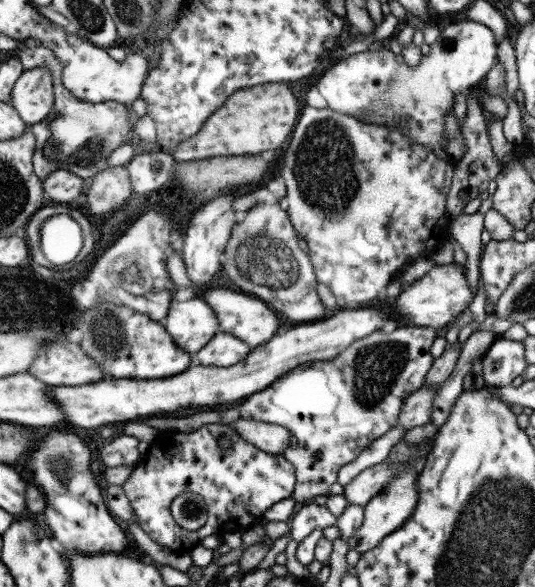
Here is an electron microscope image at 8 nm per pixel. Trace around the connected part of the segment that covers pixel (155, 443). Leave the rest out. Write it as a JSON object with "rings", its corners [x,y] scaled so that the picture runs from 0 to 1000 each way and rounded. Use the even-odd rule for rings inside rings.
{"rings":[[[387,721],[351,738],[295,734],[277,755],[271,773],[258,780],[234,823],[224,826],[239,848],[247,872],[256,879],[256,896],[290,927],[297,925],[323,944],[338,947],[353,945],[357,935],[374,927],[374,922],[383,913],[402,911],[406,899],[409,899],[411,908],[439,906],[439,896],[443,899],[462,899],[465,893],[486,891],[499,865],[514,859],[514,855],[544,845],[550,821],[548,792],[531,782],[529,773],[508,775],[492,770],[477,763],[469,755],[458,753],[430,727],[409,721]],[[421,744],[428,750],[432,760],[411,768],[409,761],[406,761],[406,753]],[[348,835],[374,845],[383,857],[385,888],[368,903],[351,905],[335,899],[318,874],[320,853],[327,845]]]}

